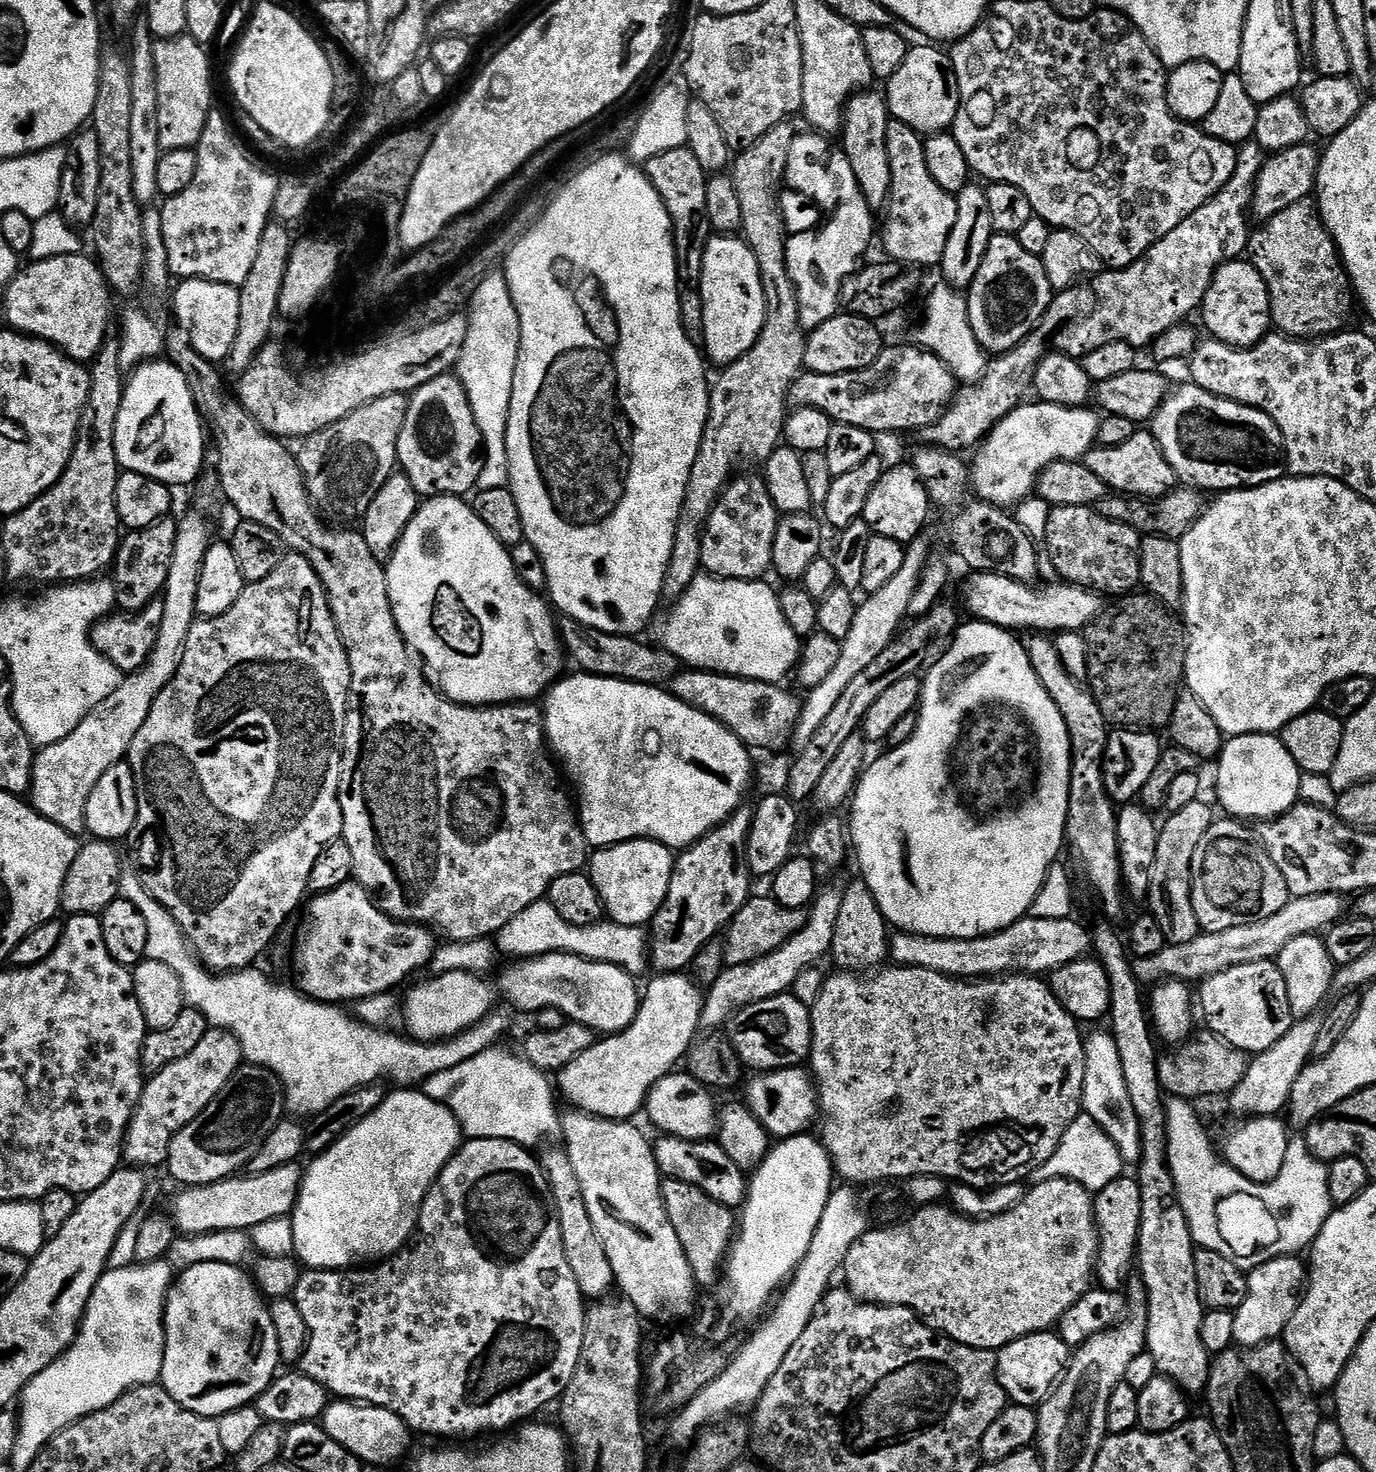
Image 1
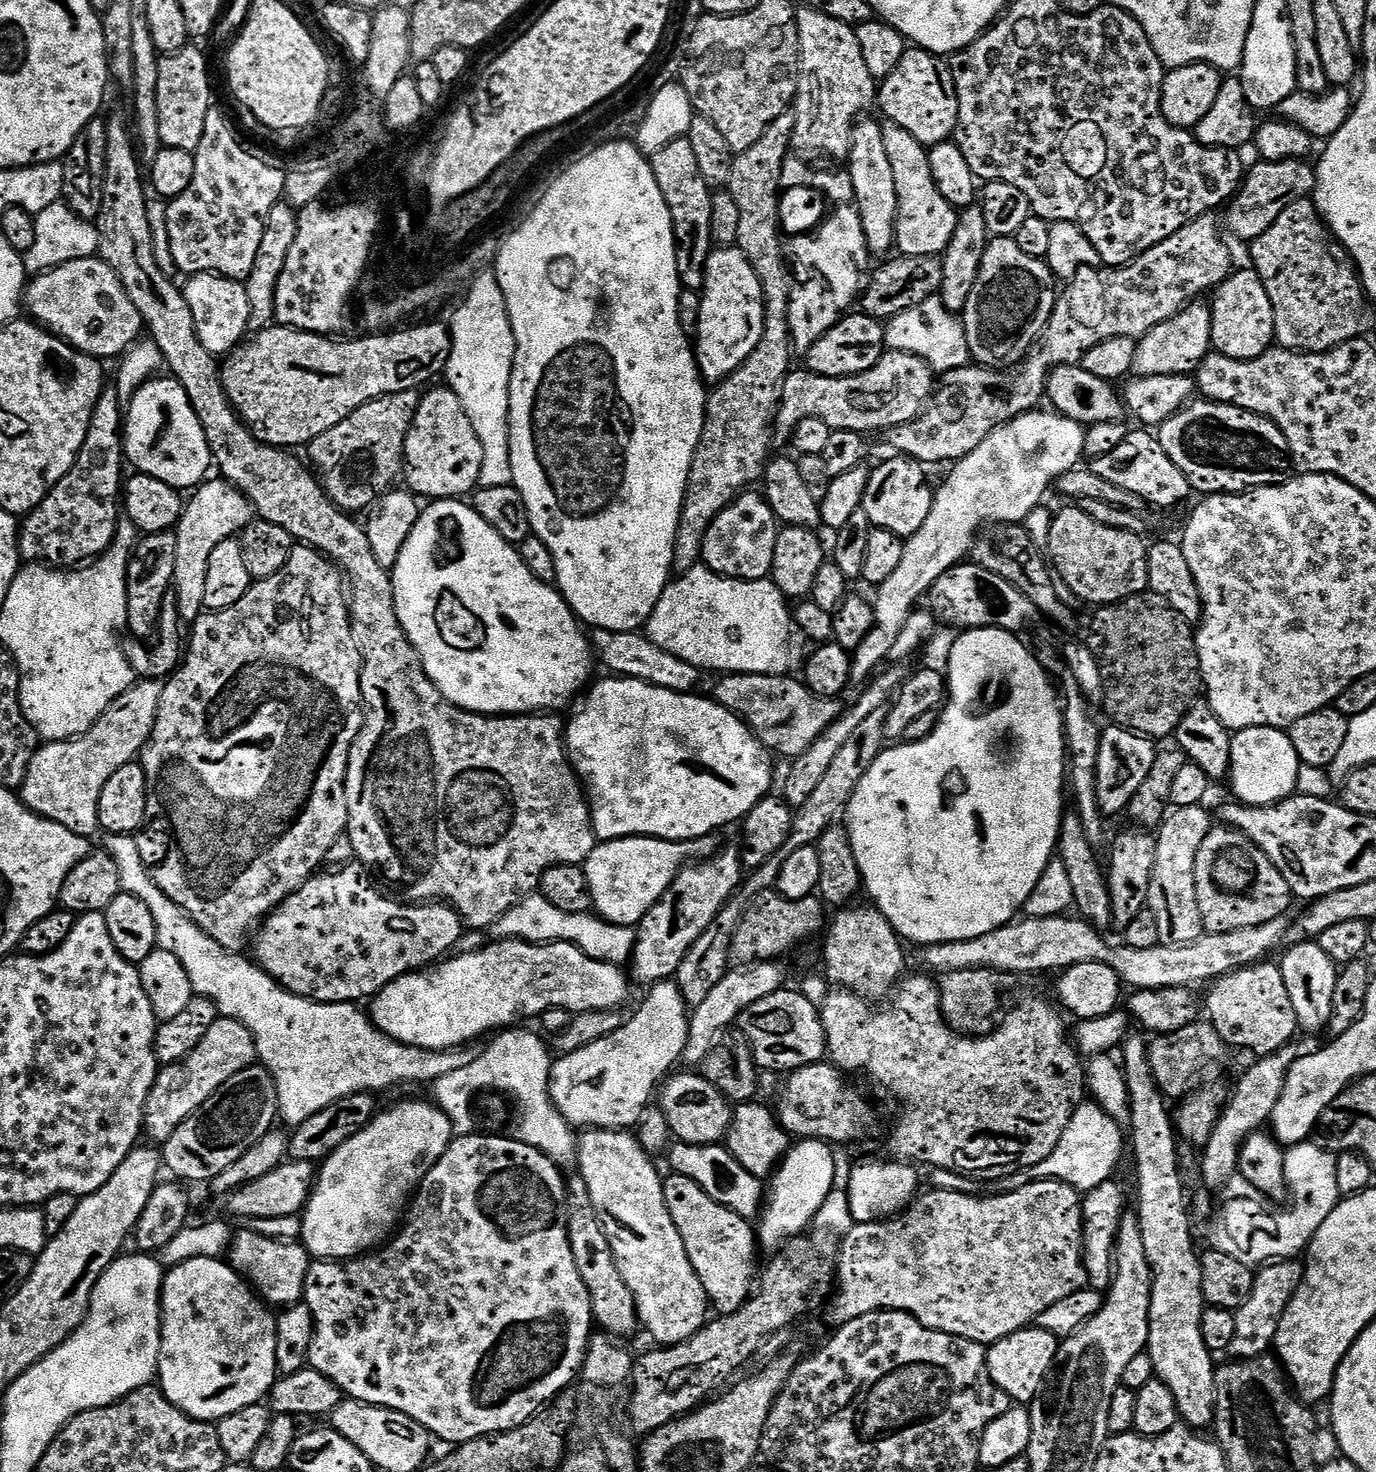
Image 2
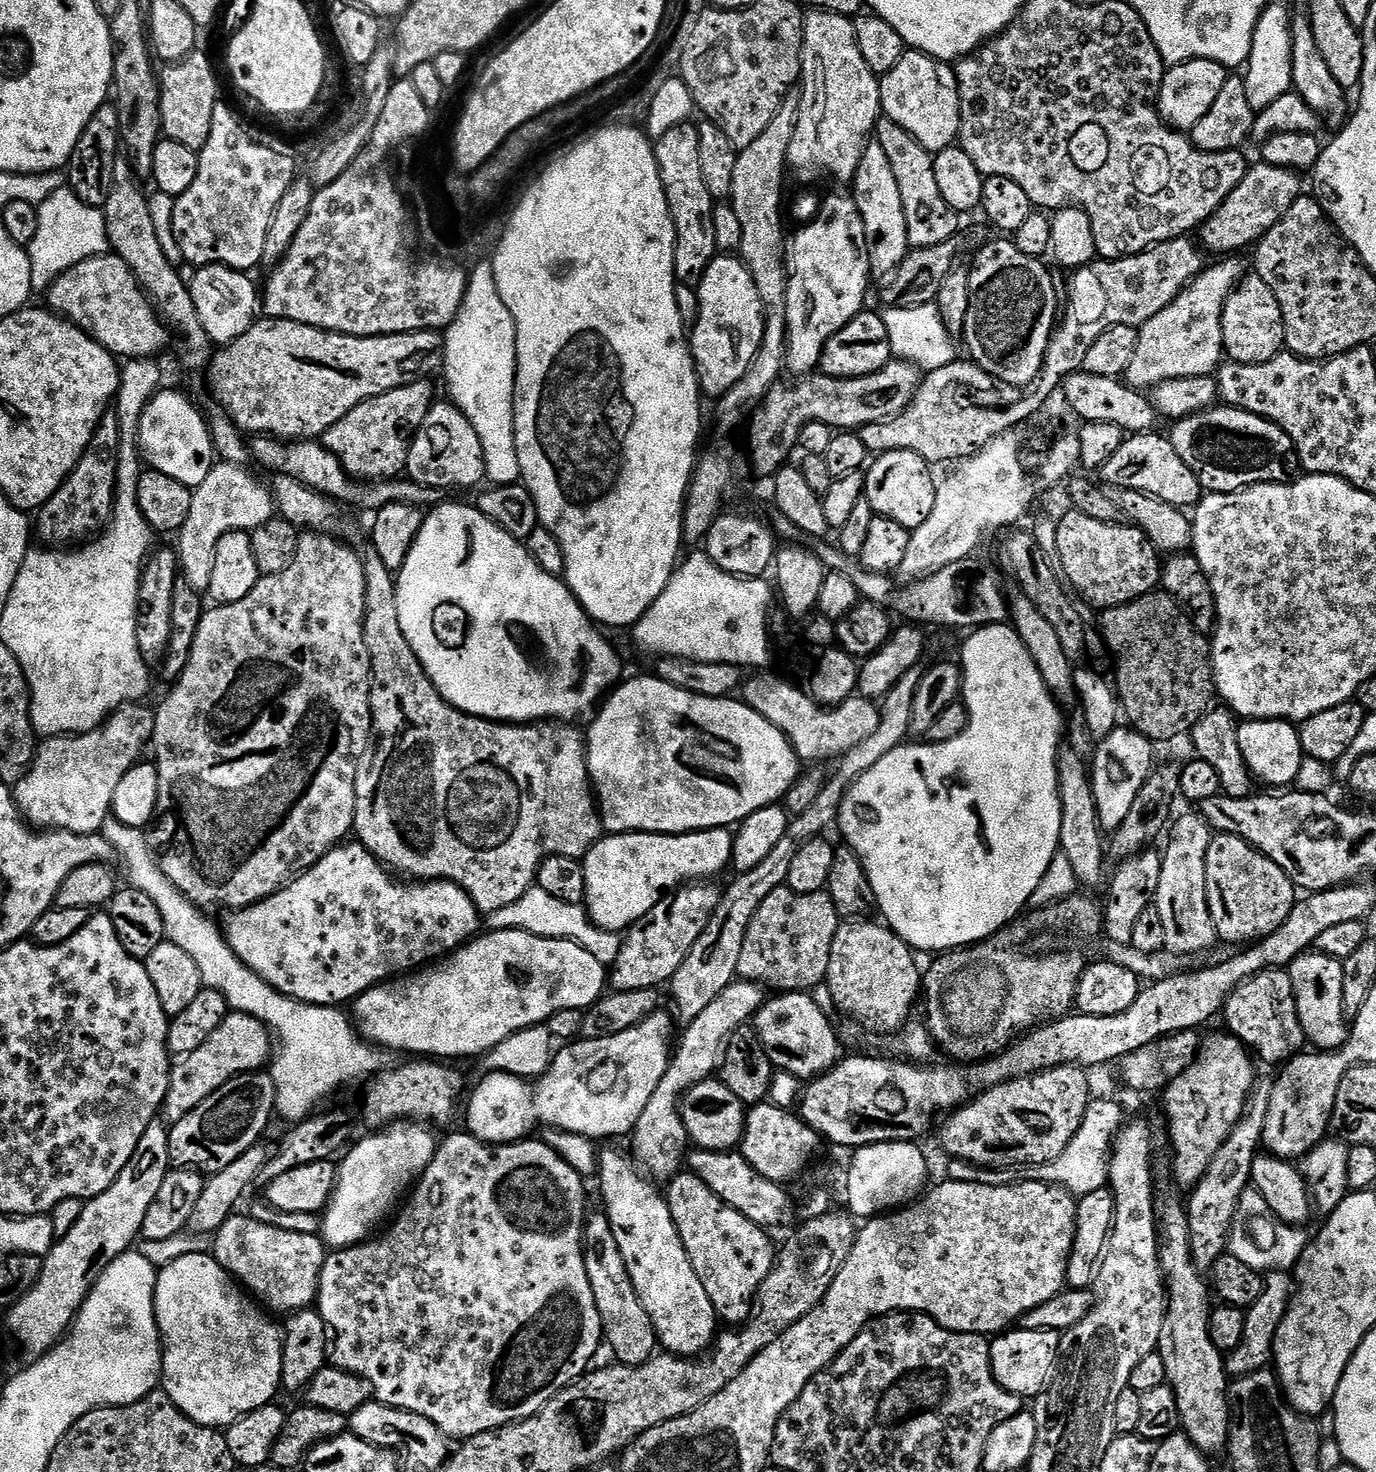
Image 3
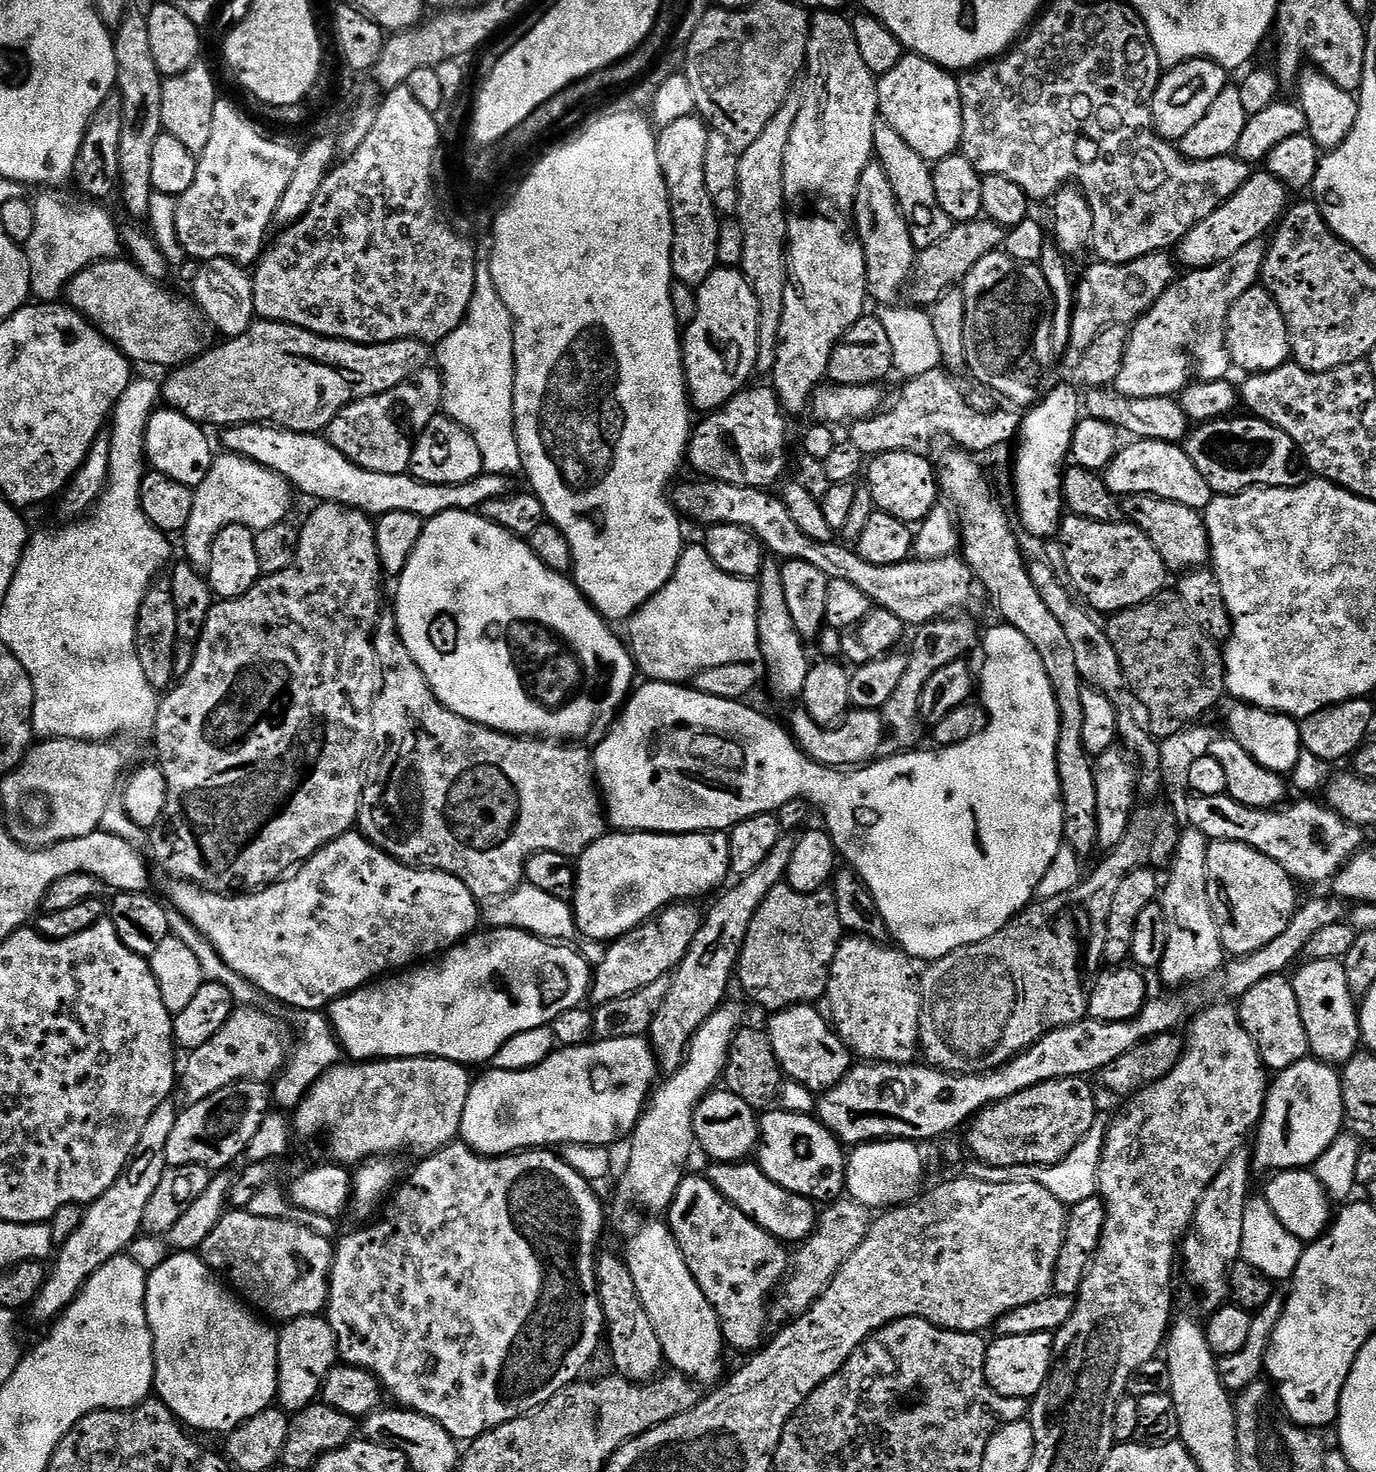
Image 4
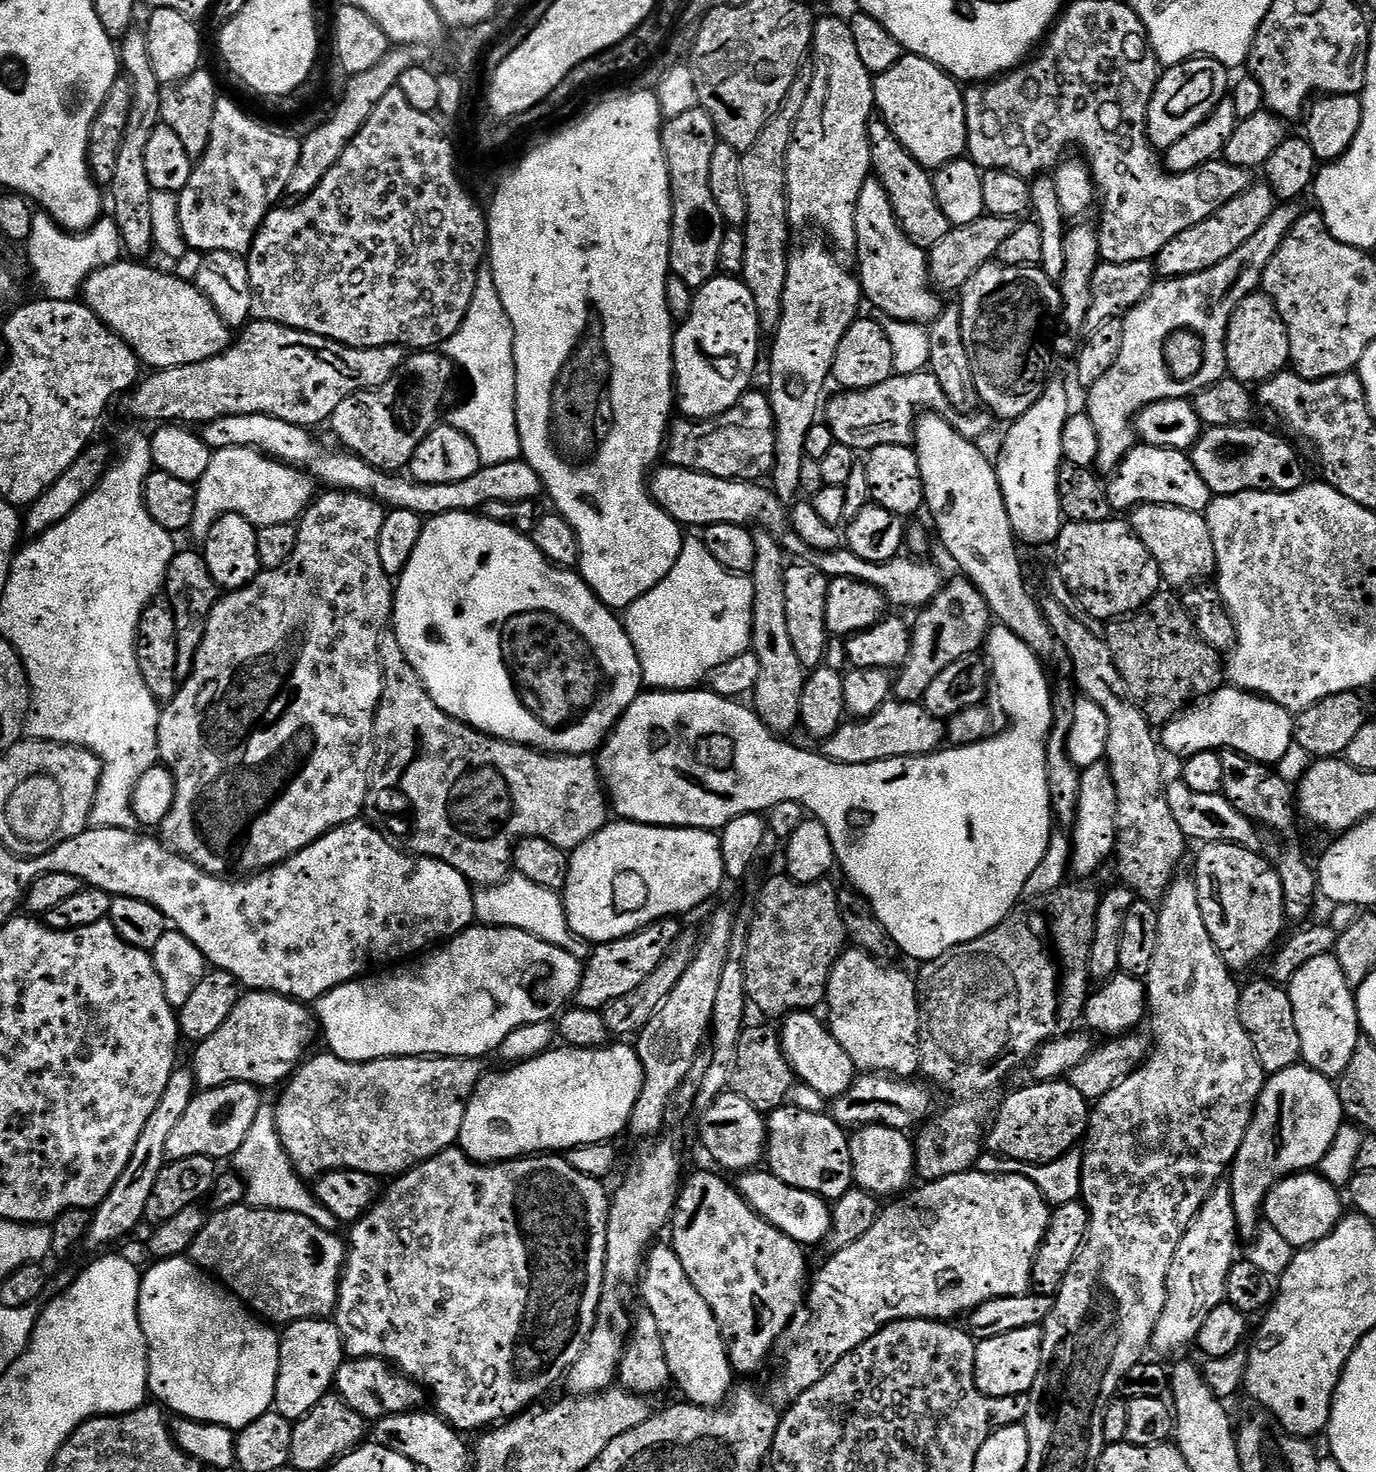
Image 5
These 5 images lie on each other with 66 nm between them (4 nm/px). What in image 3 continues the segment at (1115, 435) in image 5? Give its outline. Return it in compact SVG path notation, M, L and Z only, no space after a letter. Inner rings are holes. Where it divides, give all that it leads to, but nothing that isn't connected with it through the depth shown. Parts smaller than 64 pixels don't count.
M1224 258L1221 264L1205 267L1192 279L1166 310L1154 314L1137 331L1134 358L1126 373L1129 388L1151 390L1167 380L1190 378L1191 376L1211 377L1225 359L1220 318L1226 298L1233 288L1244 279L1246 269L1236 258Z

